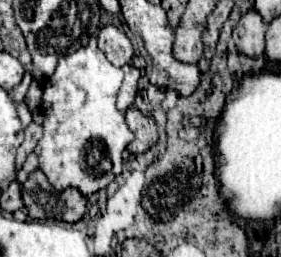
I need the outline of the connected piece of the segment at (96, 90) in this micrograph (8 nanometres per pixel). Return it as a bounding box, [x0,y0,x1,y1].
[34,37,134,195]

